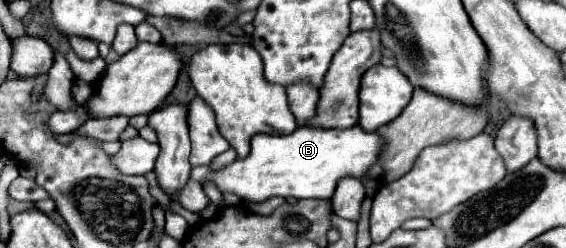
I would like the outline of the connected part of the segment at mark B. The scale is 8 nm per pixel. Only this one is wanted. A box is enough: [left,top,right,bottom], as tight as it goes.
[190,126,384,202]

